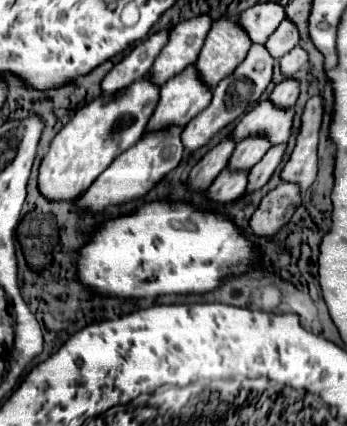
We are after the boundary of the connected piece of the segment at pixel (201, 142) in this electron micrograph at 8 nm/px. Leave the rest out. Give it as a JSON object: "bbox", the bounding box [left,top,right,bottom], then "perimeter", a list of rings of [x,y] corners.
{"bbox":[181,44,273,154],"perimeter":[[[253,44],[245,62],[231,76],[221,80],[219,86],[213,90],[213,98],[211,98],[209,106],[203,112],[199,112],[189,124],[185,124],[185,132],[181,132],[181,142],[185,144],[185,152],[193,154],[199,148],[207,146],[209,140],[219,130],[223,130],[225,126],[239,120],[245,112],[249,112],[257,104],[257,100],[263,94],[263,90],[267,88],[267,84],[271,82],[271,74],[273,74],[273,58],[269,56],[269,52],[263,46]]]}

